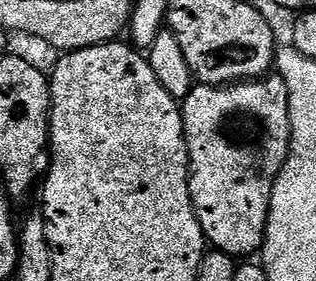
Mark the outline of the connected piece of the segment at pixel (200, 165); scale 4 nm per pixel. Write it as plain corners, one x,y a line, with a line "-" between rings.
277,76
236,82
233,86
198,84
187,98
181,99
180,105
190,157
190,195
202,235
213,249
222,250
235,260
249,259
249,254
257,255
262,249
274,185
290,154
288,88

